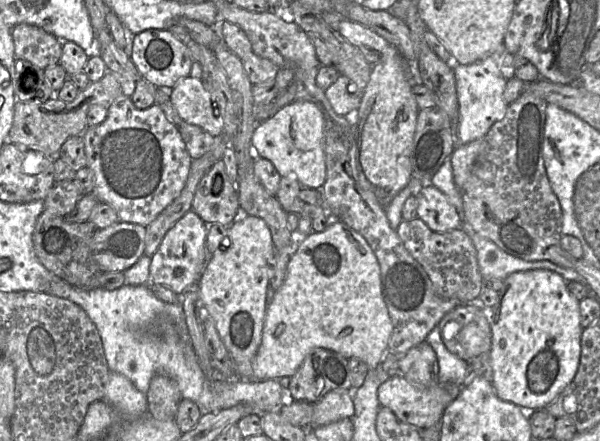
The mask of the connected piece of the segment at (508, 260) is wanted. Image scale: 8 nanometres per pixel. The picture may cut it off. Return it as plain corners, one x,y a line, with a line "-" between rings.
468,224
461,228
469,235
476,249
477,261
484,285
486,279
493,277
504,280
510,273
529,269
549,269
559,273
566,281
583,281
582,277
573,269
559,266
549,260
523,260
508,254
493,241
481,236

